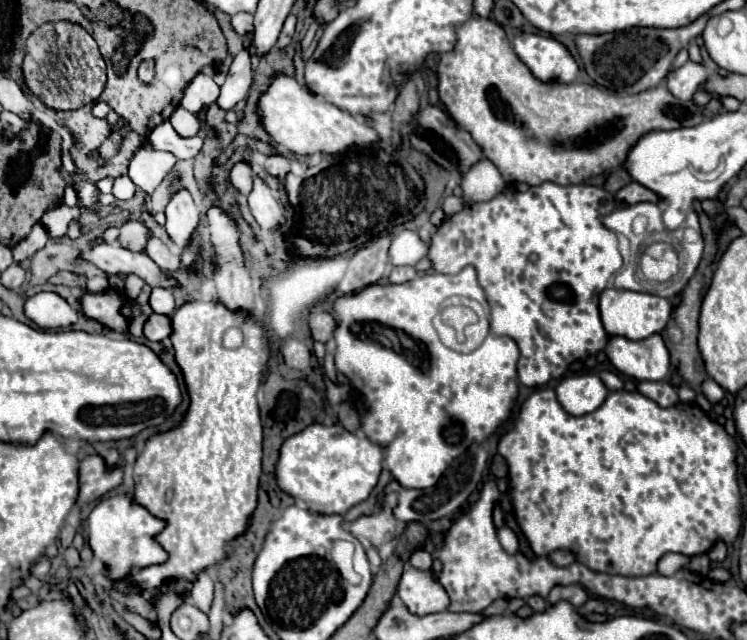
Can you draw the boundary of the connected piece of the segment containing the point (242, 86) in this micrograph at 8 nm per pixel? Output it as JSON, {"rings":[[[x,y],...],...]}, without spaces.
{"rings":[[[244,49],[234,57],[216,103],[222,109],[230,111],[236,103],[246,99],[250,85],[252,85],[252,59],[250,59],[250,51]]]}

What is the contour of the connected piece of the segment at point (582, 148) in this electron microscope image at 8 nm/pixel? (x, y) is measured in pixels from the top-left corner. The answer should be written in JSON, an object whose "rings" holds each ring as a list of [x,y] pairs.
{"rings":[[[470,17],[466,23],[462,23],[460,27],[456,27],[456,43],[454,43],[454,49],[440,55],[440,61],[436,65],[436,73],[438,73],[438,95],[440,95],[440,101],[444,103],[446,111],[466,131],[470,131],[470,135],[476,139],[476,143],[480,143],[480,147],[484,151],[484,157],[490,159],[496,165],[496,169],[502,173],[504,181],[508,181],[508,183],[522,181],[522,183],[528,183],[528,185],[540,185],[540,183],[550,181],[550,183],[558,183],[558,185],[580,185],[586,179],[590,179],[594,175],[600,175],[604,171],[610,171],[610,169],[618,167],[620,163],[624,163],[626,153],[630,151],[630,147],[636,143],[636,139],[640,135],[644,135],[648,131],[654,131],[654,129],[666,129],[668,131],[668,129],[680,129],[680,127],[694,127],[694,125],[700,125],[706,119],[704,117],[704,107],[696,105],[694,101],[680,101],[664,85],[658,85],[654,89],[646,89],[646,91],[642,91],[638,95],[622,95],[622,97],[608,95],[608,93],[604,93],[598,87],[592,87],[588,83],[572,83],[572,85],[544,83],[542,85],[538,79],[532,77],[532,73],[528,71],[528,67],[512,51],[512,45],[510,45],[504,29],[498,23],[494,23],[492,19],[484,19],[484,17]]]}

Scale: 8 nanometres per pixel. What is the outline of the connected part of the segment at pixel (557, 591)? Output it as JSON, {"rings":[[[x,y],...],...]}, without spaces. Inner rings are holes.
{"rings":[[[556,585],[550,595],[548,595],[548,603],[556,603],[560,599],[566,599],[570,601],[574,607],[580,607],[586,599],[588,599],[588,593],[584,591],[584,587],[580,585]]]}

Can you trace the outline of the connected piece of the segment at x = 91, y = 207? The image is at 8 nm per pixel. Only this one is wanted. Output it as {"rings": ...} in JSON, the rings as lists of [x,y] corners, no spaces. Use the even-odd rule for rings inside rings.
{"rings":[[[74,171],[72,175],[68,175],[68,181],[72,183],[74,191],[76,191],[76,207],[80,209],[88,209],[90,213],[98,213],[100,211],[100,203],[98,203],[98,187],[94,181],[90,181],[86,177],[86,173],[82,171]]]}

